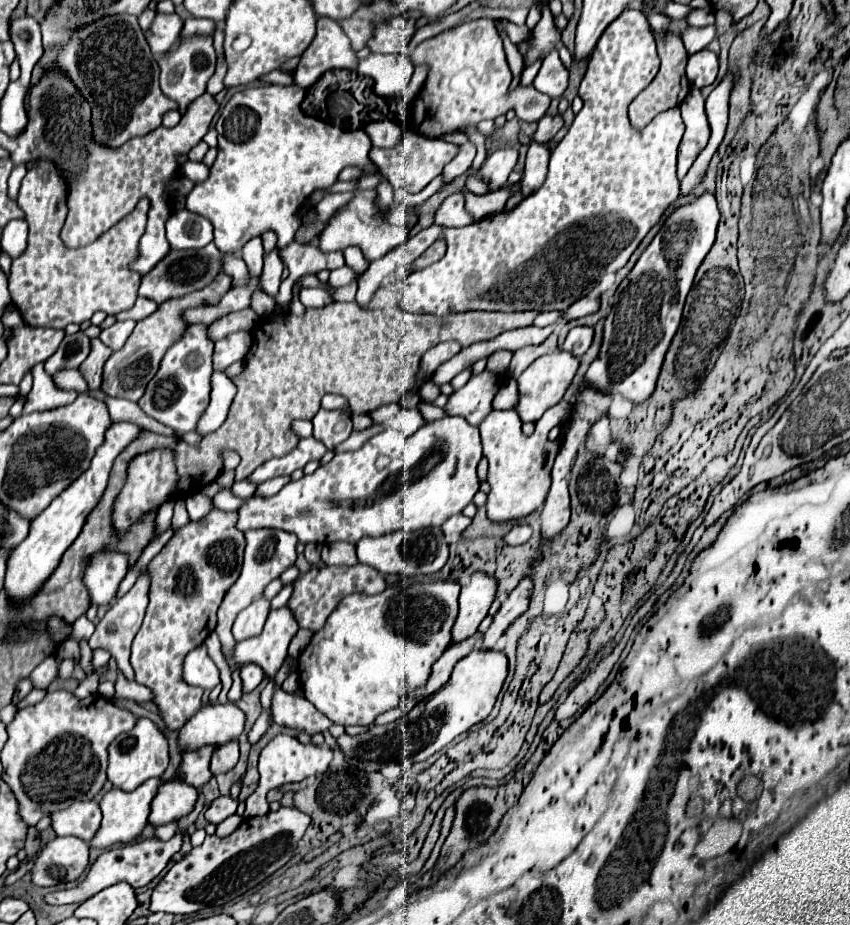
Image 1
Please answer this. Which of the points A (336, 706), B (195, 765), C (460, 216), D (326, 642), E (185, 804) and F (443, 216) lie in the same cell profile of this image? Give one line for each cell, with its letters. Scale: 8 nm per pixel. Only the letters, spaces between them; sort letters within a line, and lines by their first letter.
A D
B
C F
E

